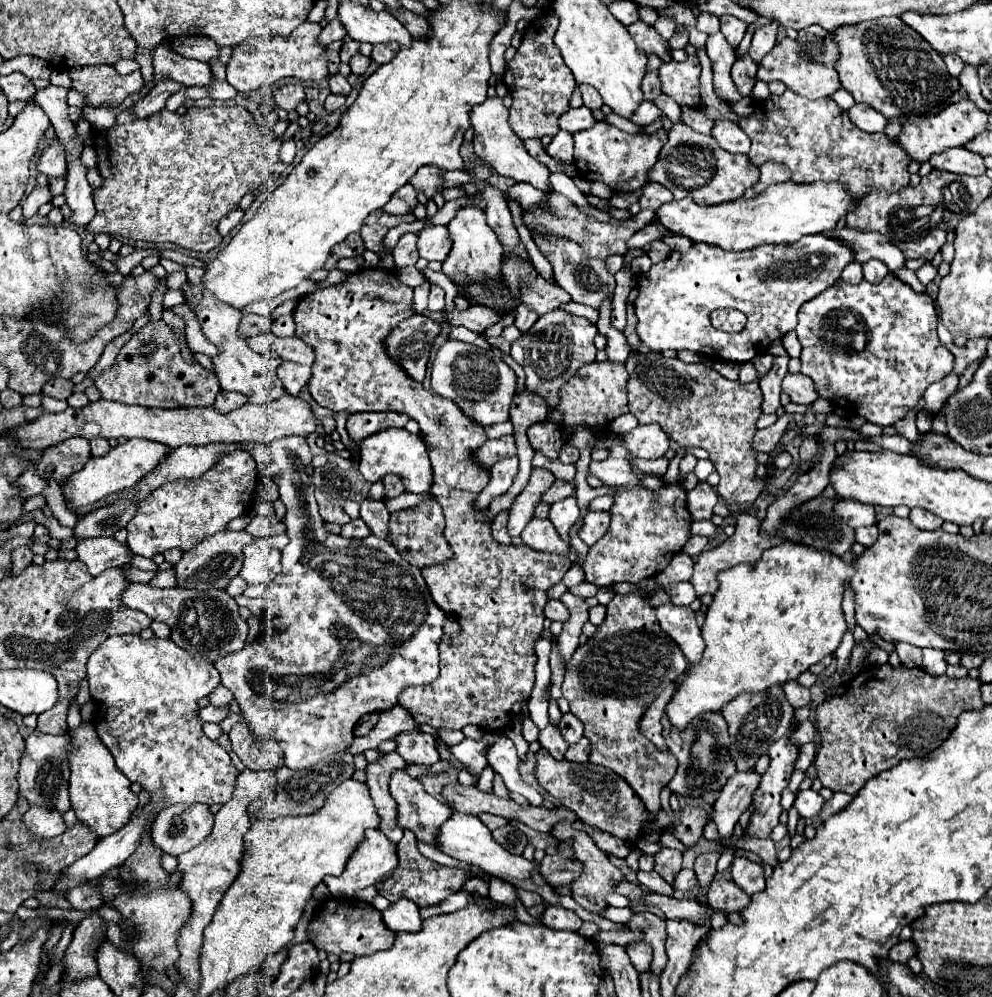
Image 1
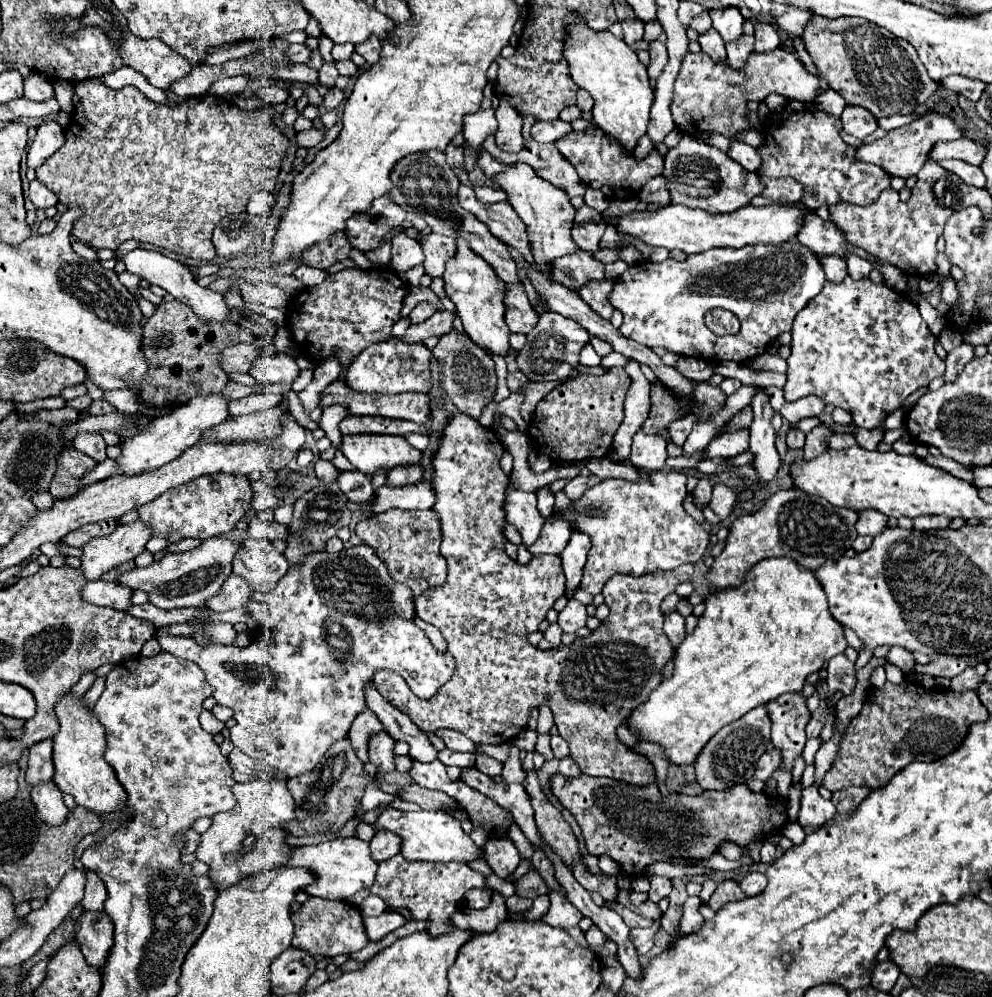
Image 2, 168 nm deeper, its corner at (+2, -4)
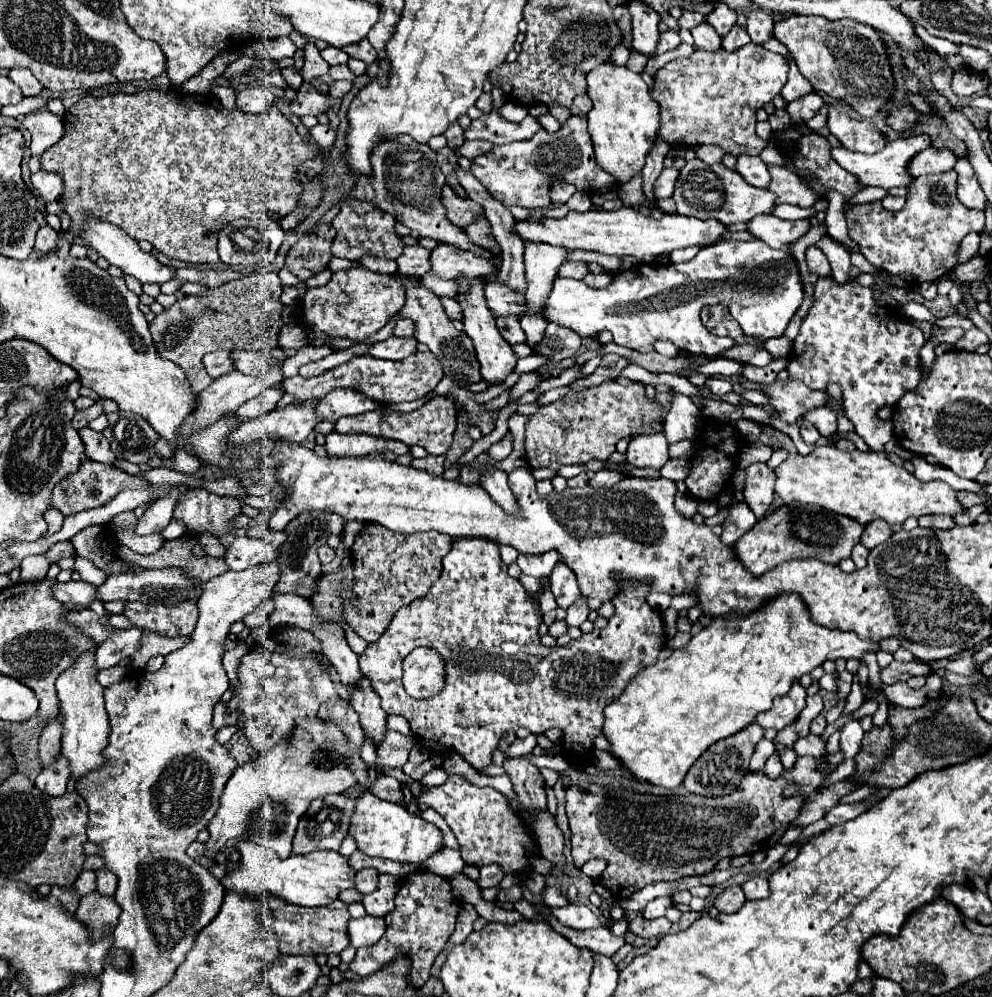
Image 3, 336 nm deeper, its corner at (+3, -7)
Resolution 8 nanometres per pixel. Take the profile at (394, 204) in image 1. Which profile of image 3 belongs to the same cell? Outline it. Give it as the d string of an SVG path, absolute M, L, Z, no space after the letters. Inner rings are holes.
M346 199L340 203L338 215L332 219L332 227L336 229L336 239L332 241L332 255L340 259L360 259L364 255L384 257L384 259L398 259L400 251L404 249L402 237L394 231L396 219L378 207L372 207L368 201L360 199Z

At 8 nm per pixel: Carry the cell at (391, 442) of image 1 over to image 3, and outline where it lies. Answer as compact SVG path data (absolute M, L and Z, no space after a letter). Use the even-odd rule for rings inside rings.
M332 431L326 435L326 451L330 457L360 457L392 451L396 455L404 455L410 451L408 445L392 439L372 437L366 433L338 433Z

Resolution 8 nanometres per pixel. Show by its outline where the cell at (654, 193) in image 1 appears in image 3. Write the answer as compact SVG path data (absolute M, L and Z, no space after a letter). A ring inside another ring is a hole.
M674 159L672 167L670 169L664 169L658 177L658 181L654 183L654 191L656 191L656 199L666 199L666 197L672 197L672 191L674 191L674 183L680 175L680 169L684 167L684 159Z

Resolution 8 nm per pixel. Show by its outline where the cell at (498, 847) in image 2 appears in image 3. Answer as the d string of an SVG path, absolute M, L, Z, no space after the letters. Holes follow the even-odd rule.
M486 865L486 867L480 867L480 877L478 877L478 887L480 889L488 889L488 887L496 887L500 881L502 881L504 873L498 865Z

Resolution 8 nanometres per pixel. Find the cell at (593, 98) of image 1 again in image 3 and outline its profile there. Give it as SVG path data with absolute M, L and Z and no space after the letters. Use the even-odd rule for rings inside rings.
M580 95L580 97L574 99L574 103L572 103L572 107L570 107L570 113L578 115L578 113L588 113L590 109L592 109L590 97L588 97L588 95Z

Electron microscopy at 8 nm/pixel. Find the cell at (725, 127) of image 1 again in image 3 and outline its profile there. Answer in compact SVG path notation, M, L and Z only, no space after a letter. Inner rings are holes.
M740 155L738 157L738 165L736 171L754 187L758 189L768 189L770 183L770 173L766 163L760 157L748 157L748 155Z

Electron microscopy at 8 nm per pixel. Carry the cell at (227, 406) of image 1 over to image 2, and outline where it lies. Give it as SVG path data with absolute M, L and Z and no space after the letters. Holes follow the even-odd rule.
M249 394L241 400L231 400L229 402L229 414L233 416L241 416L241 414L251 414L251 412L259 412L271 406L277 406L281 402L281 394Z

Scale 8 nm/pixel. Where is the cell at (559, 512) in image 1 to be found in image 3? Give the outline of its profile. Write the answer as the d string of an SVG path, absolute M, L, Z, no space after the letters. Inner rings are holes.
M550 551L544 555L518 555L516 561L522 569L524 575L532 575L532 577L548 577L554 569L554 565L558 563L558 553Z

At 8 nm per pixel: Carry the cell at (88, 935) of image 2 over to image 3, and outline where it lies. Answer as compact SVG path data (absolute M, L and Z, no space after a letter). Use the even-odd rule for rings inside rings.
M92 891L82 897L76 911L76 919L92 929L92 939L100 939L108 927L116 927L120 915L120 905L114 895L100 895Z

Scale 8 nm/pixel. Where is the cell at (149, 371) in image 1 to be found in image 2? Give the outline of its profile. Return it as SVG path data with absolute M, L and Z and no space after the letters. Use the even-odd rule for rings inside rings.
M163 302L157 312L143 326L143 344L141 352L149 364L149 372L141 382L141 398L153 400L153 392L157 388L165 388L169 392L169 406L181 406L195 396L219 394L223 386L229 382L227 374L219 366L219 356L227 346L249 342L265 348L271 344L275 336L275 324L261 314L251 310L231 310L231 316L223 324L205 324L199 320L191 308L181 302Z

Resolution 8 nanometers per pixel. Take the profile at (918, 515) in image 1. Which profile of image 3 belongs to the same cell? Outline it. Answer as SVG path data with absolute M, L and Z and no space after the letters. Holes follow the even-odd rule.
M926 515L920 517L920 527L930 527L930 529L952 529L954 527L954 519L948 515Z

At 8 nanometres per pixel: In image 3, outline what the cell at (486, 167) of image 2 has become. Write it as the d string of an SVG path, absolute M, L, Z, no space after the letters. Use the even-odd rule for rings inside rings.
M570 115L570 119L562 123L556 133L538 131L538 135L532 135L532 139L528 141L524 139L508 145L494 145L492 151L472 161L470 171L504 207L550 207L552 199L548 189L554 185L554 181L572 183L586 193L594 193L600 187L614 185L614 177L602 171L594 161L592 139L586 131L586 115Z

